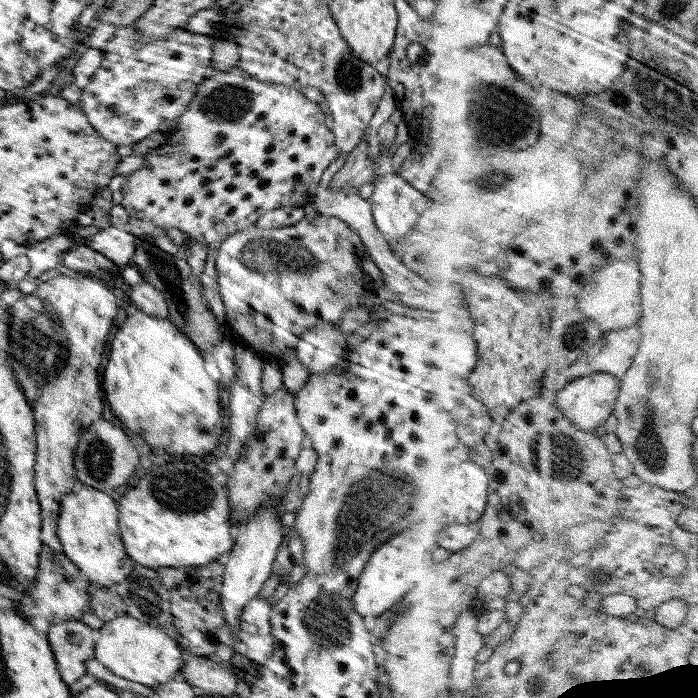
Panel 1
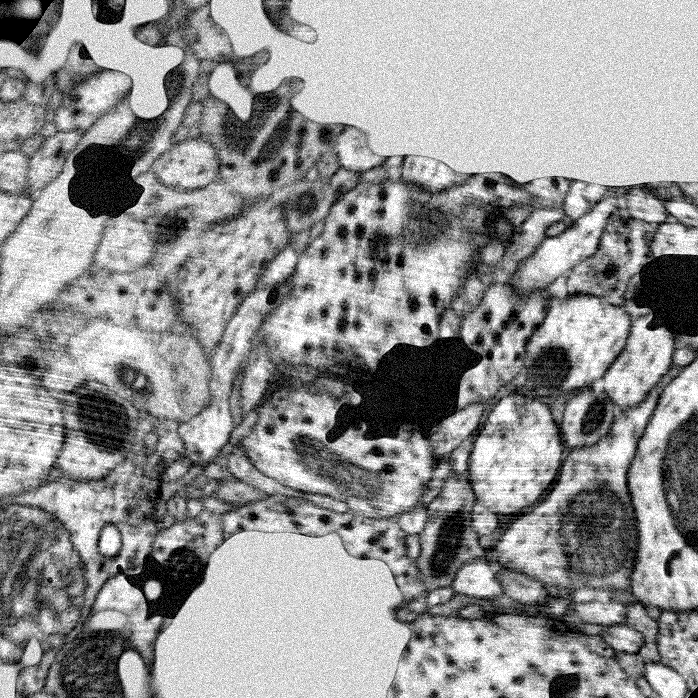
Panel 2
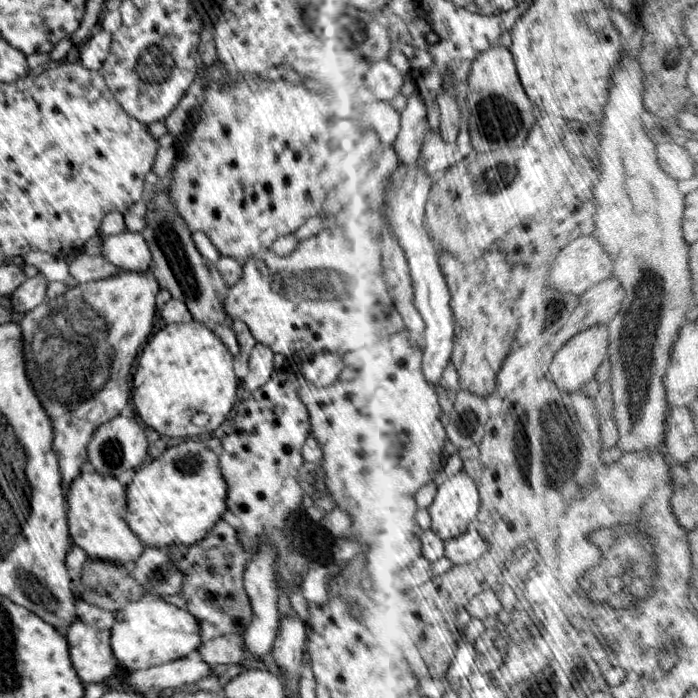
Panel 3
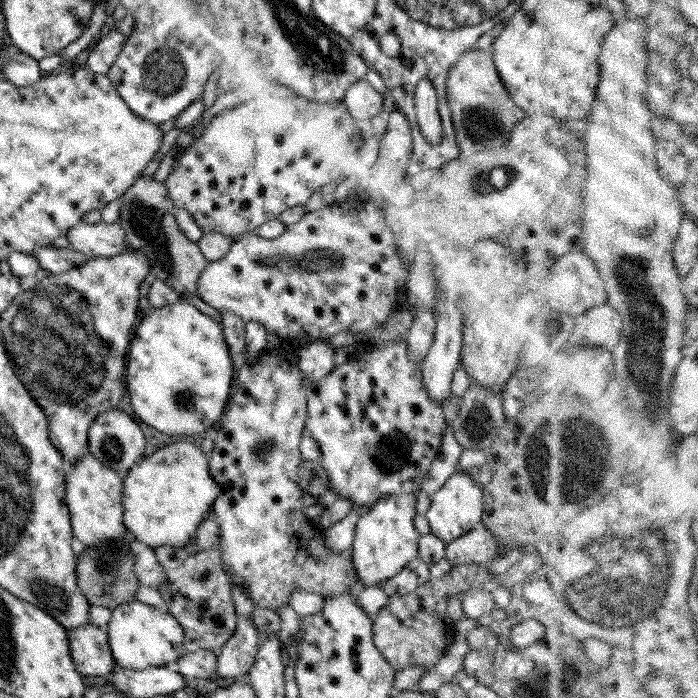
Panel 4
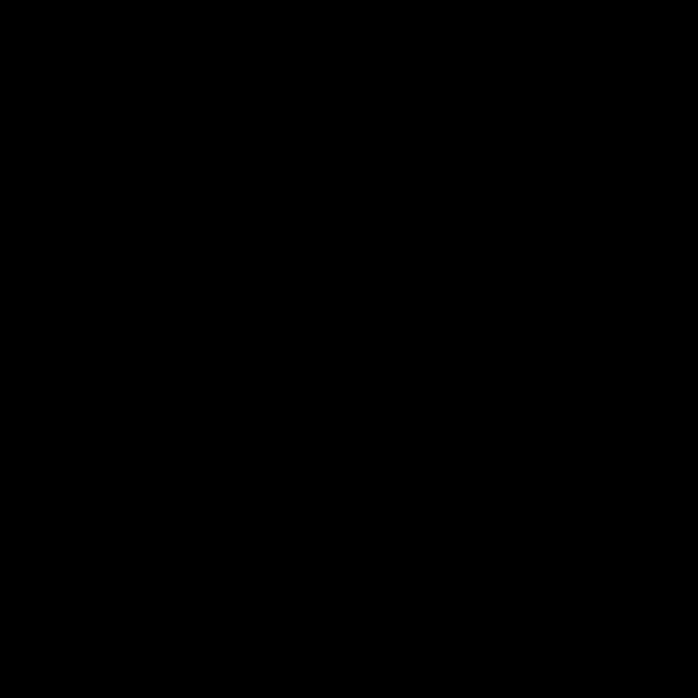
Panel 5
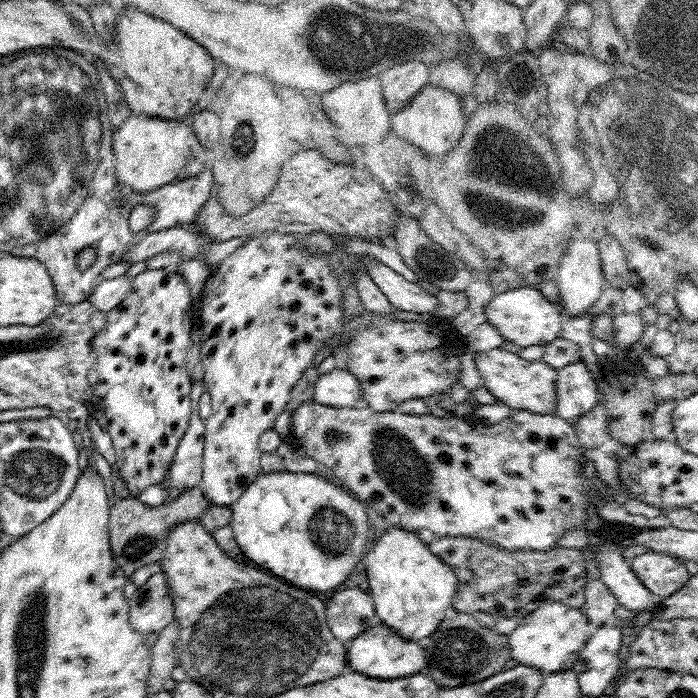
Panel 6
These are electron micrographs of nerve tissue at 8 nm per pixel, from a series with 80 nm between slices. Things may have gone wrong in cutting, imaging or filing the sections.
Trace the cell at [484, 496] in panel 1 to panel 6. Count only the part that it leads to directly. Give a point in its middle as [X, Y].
[528, 320]

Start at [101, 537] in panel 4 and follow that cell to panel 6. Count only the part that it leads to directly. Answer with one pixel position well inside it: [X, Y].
[380, 652]

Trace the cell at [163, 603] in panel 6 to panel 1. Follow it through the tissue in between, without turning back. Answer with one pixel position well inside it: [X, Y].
[119, 246]

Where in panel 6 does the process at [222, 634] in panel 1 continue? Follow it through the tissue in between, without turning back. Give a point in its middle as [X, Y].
[503, 583]

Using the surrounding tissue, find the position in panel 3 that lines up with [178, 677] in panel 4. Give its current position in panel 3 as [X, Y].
[190, 666]

